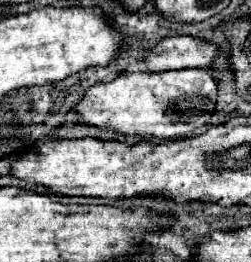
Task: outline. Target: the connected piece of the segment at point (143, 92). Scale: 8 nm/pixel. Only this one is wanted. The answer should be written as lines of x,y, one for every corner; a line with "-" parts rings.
182,68
182,70
168,70
168,72
142,72
142,74
122,74
118,76
116,80
112,82
100,82
100,84
94,84
92,88
86,90
84,98
76,104
76,112
82,114
82,120
84,124
92,124
92,126
104,126
108,130
114,130
114,132
120,132
120,134
140,134
140,136
154,136
154,138
176,138
176,136
188,136
188,134
200,134
202,128
206,130
206,126
190,126
194,122
190,122
186,116
190,114
212,114
214,108
216,108
216,98
218,98
218,86
216,86
216,80
212,78
210,70
202,70
202,68

